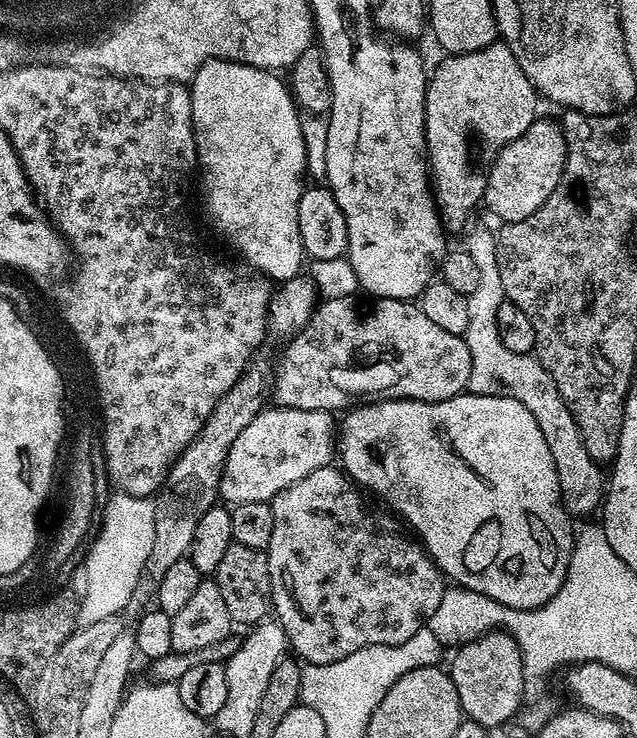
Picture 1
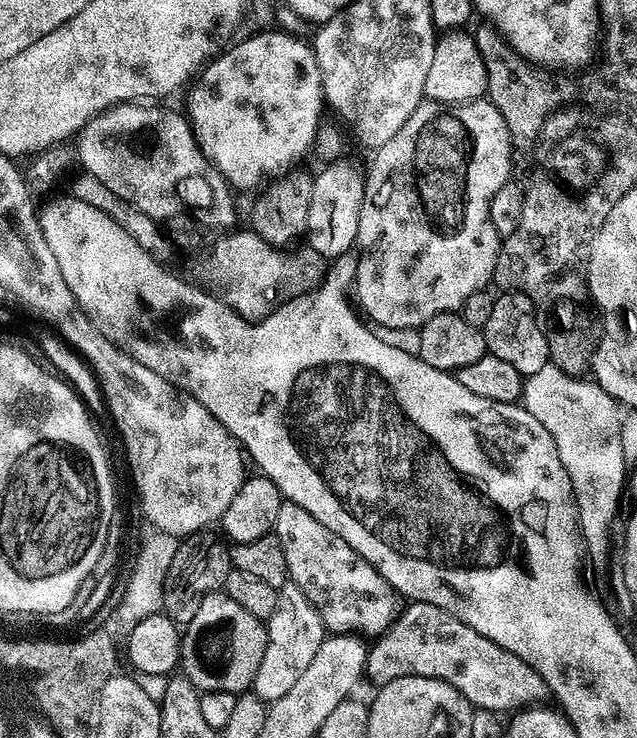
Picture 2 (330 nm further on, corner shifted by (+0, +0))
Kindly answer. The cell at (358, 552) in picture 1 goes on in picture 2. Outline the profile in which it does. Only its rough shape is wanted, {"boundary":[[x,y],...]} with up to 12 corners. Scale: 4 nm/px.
{"boundary":[[302,506],[274,535],[329,633],[375,638],[390,582]]}

